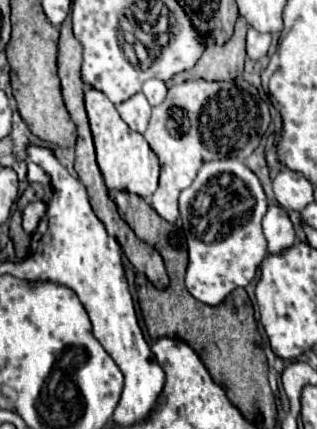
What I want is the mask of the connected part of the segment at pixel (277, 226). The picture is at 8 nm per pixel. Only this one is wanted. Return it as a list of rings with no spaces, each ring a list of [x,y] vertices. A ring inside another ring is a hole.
[[[268,206],[268,212],[262,222],[262,230],[264,230],[266,242],[268,242],[270,254],[280,254],[282,250],[288,250],[290,246],[294,246],[294,242],[296,242],[292,222],[290,222],[286,210],[280,206]]]

